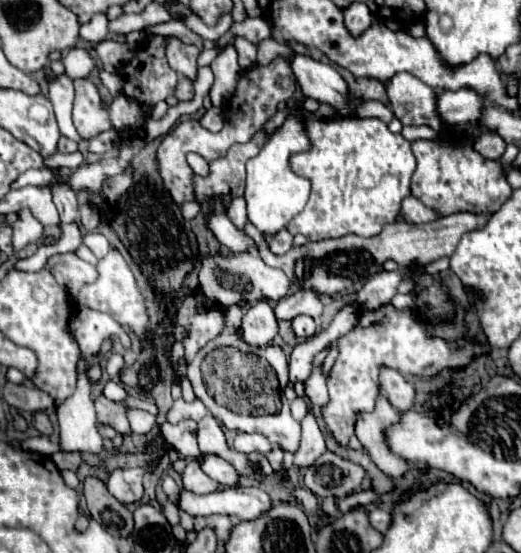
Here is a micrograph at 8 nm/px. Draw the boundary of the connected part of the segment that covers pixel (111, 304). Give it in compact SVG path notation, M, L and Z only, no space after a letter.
M111 249L109 255L105 255L99 263L97 263L97 271L99 271L99 277L95 283L91 285L83 285L79 295L77 295L77 303L79 305L95 305L93 309L99 309L107 315L111 315L119 325L129 325L133 329L135 335L143 335L147 333L147 315L145 315L145 307L143 307L143 299L139 295L139 289L135 285L135 279L133 279L133 273L131 269L127 267L125 259L121 257L119 251Z

